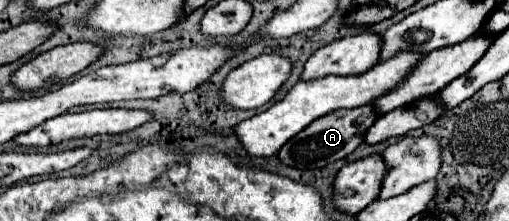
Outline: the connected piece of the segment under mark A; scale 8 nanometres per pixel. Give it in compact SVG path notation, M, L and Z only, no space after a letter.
M372 104L350 108L350 110L348 108L334 110L328 116L322 116L322 118L314 120L300 134L296 134L292 140L288 140L282 146L282 150L278 152L278 156L288 166L322 168L322 166L330 164L330 162L336 162L336 160L348 156L350 152L354 152L364 142L364 136L368 132L368 128L376 122L376 118L378 118L378 112L374 110Z

